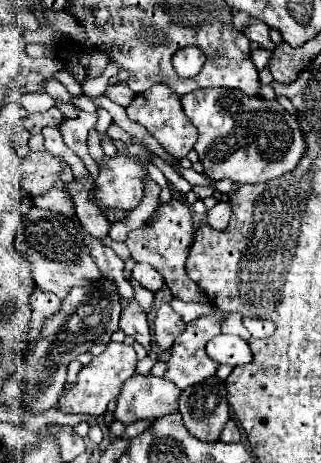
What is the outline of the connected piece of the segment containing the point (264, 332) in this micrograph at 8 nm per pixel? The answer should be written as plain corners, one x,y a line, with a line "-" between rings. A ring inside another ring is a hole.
242,318
244,326
248,328
248,332
254,336
254,338
268,338
274,334
276,326
274,322
268,322
268,320
260,320
260,318

